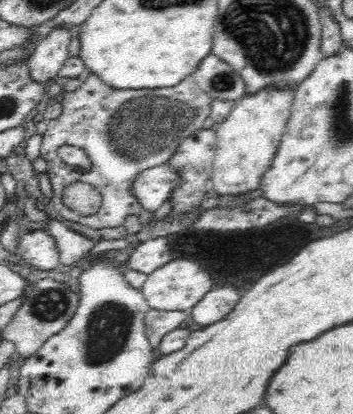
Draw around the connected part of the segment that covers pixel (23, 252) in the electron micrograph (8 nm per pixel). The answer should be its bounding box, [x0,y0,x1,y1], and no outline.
[18,228,61,270]

